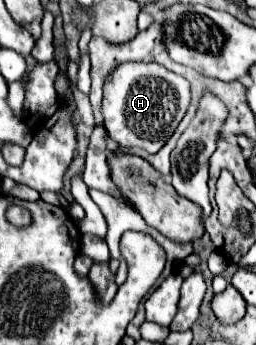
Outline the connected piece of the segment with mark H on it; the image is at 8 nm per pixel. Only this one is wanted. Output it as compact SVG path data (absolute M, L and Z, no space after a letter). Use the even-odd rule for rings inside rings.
M157 62L119 64L103 84L105 130L111 140L123 148L143 148L149 154L159 152L175 132L189 106L189 82Z

